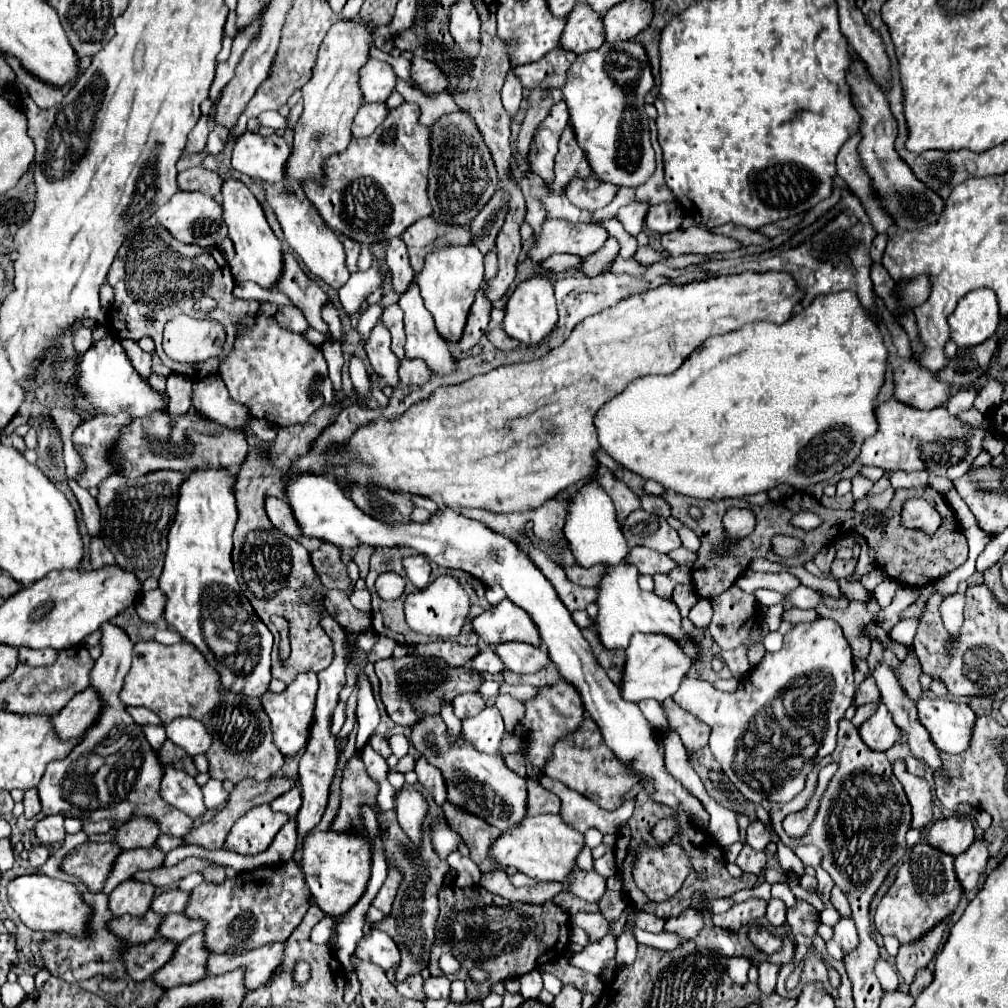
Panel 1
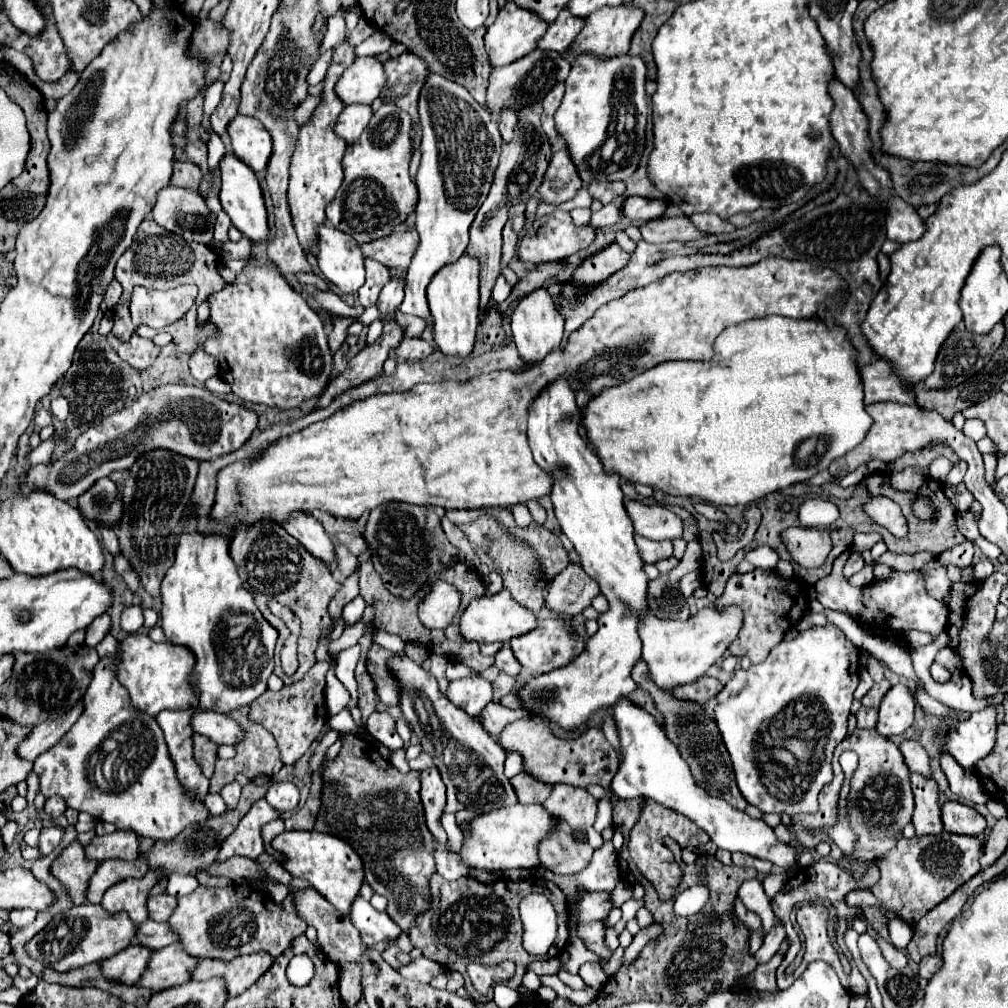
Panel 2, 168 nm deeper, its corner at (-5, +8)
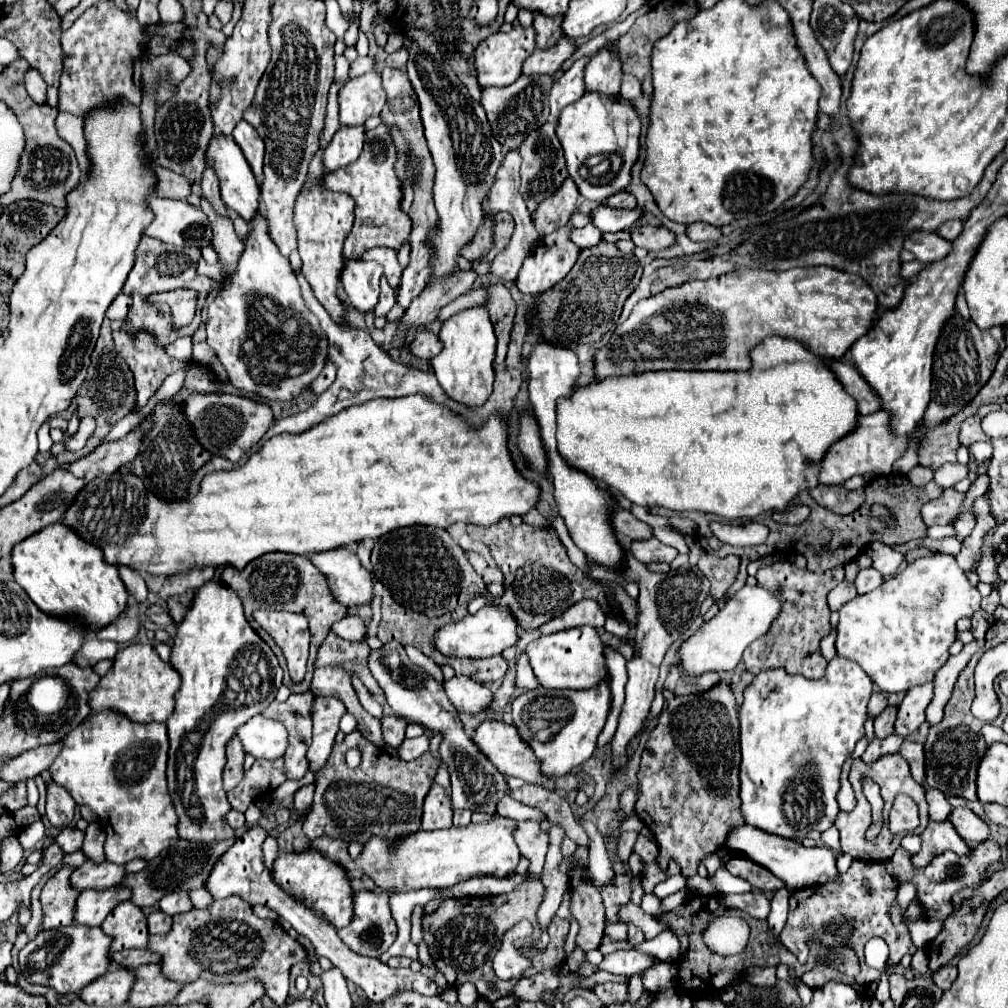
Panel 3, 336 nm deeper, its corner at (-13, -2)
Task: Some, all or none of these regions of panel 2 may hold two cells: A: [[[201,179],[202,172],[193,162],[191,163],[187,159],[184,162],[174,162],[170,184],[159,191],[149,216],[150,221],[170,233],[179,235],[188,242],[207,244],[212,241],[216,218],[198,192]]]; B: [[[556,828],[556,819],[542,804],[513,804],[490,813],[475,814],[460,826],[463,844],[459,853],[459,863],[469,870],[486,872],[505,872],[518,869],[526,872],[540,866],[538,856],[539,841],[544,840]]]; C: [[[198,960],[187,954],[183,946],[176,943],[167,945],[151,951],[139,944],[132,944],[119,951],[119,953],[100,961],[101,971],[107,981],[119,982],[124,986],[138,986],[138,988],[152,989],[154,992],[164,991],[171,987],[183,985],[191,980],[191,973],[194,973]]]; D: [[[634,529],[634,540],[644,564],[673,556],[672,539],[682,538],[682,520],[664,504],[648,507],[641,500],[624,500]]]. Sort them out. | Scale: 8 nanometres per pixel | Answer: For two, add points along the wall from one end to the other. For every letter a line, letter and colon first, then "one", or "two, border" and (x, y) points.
A: two, border (169, 184), (192, 188), (197, 191)
B: one
C: two, border (152, 951), (146, 961), (146, 966), (135, 983), (136, 985)
D: two, border (634, 534), (637, 533), (652, 540), (671, 540)

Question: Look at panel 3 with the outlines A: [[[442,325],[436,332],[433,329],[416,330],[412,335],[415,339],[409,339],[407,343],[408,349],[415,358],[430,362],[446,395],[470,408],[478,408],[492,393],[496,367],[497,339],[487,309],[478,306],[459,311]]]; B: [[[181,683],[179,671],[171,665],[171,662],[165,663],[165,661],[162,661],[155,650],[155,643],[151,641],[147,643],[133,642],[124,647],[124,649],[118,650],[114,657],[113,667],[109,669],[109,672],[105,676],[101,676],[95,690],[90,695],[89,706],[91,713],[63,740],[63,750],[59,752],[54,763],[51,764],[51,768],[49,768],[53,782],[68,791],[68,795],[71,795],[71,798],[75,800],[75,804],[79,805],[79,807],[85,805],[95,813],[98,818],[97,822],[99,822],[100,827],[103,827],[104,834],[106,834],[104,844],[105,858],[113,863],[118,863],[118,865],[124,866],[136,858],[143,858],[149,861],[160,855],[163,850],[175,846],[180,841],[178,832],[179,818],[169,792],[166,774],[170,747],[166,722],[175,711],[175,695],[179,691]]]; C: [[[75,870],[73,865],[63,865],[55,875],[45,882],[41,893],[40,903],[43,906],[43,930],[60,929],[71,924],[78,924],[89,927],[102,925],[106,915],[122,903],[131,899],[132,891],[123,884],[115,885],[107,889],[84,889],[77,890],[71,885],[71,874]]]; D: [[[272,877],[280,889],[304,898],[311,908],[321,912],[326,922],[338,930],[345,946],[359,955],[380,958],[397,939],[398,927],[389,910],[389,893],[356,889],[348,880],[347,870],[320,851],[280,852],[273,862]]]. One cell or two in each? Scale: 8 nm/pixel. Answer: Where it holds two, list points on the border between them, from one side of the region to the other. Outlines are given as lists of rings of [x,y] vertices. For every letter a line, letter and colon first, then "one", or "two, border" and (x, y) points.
A: two, border (436, 331), (441, 348), (429, 361)
B: two, border (91, 712), (110, 708), (122, 712), (137, 722), (165, 722)
C: two, border (82, 891), (76, 898), (73, 916), (74, 923)
D: two, border (355, 888), (353, 892), (353, 913), (350, 921), (337, 929)

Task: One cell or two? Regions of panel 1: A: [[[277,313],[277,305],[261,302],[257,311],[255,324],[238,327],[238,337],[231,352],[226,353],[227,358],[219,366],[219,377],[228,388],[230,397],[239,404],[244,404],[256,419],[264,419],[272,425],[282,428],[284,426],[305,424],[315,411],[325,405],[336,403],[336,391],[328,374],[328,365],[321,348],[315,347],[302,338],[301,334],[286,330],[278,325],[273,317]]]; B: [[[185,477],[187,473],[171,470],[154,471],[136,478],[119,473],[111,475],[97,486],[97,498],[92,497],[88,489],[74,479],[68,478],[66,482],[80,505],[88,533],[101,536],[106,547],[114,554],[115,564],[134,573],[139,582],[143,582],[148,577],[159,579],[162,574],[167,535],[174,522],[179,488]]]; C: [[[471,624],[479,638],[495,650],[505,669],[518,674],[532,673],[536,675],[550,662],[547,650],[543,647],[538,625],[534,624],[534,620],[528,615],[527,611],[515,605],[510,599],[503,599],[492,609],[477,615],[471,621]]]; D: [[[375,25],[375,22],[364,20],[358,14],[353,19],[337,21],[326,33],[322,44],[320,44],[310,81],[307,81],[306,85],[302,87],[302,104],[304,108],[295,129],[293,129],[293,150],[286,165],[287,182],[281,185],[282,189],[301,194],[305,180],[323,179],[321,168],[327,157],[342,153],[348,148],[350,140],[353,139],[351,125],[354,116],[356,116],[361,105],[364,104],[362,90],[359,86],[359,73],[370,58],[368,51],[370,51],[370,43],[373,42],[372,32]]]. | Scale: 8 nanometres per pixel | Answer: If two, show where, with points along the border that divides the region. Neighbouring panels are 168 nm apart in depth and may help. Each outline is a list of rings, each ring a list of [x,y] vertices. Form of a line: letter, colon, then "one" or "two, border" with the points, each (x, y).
A: one
B: two, border (97, 498), (96, 504), (100, 512), (99, 535)
C: two, border (542, 646), (521, 641), (504, 641), (498, 643), (493, 648)
D: one

